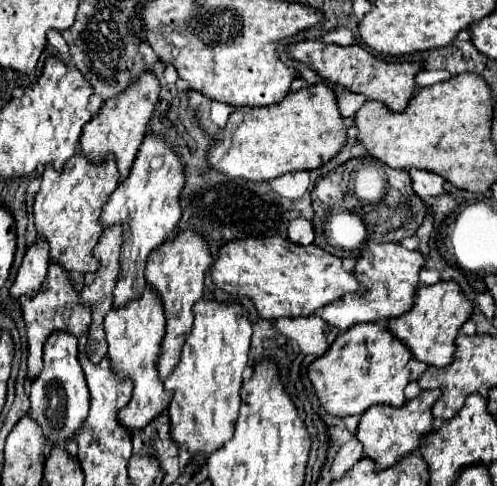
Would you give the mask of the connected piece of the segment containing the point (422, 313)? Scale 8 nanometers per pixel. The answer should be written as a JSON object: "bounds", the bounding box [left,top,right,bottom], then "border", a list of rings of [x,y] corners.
{"bounds":[388,280,474,368],"border":[[[442,280],[432,286],[420,286],[414,308],[398,318],[392,318],[388,322],[388,328],[400,342],[404,342],[412,350],[416,360],[420,360],[428,366],[444,368],[454,358],[458,330],[470,318],[472,310],[474,310],[474,304],[464,296],[458,282]]]}

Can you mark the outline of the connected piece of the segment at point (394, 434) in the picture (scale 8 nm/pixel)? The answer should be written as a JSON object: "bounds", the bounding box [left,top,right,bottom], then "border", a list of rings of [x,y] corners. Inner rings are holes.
{"bounds":[356,390,442,468],"border":[[[424,390],[418,398],[408,400],[404,406],[372,406],[362,414],[356,438],[364,444],[364,456],[374,458],[378,468],[390,468],[404,456],[412,454],[420,446],[420,438],[424,434],[434,432],[434,416],[432,416],[432,406],[442,396],[440,390]]]}

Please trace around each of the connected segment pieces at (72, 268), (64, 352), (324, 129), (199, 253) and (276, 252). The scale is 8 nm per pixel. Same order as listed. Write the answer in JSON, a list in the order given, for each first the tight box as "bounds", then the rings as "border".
[{"bounds":[34,152,118,274],"border":[[[76,152],[62,170],[52,168],[50,164],[46,166],[42,174],[42,186],[34,200],[34,222],[36,222],[38,236],[46,238],[50,244],[50,260],[58,260],[68,272],[84,272],[84,274],[96,272],[100,262],[94,258],[92,250],[98,244],[98,238],[102,236],[102,224],[98,224],[98,220],[100,220],[102,206],[116,190],[116,186],[118,186],[118,168],[114,160],[106,160],[106,164],[98,164],[98,168],[94,168],[94,164],[90,164],[90,160],[82,156],[82,152]]]},{"bounds":[30,332,88,444],"border":[[[54,332],[54,336],[46,338],[44,344],[44,366],[42,372],[32,380],[30,386],[30,416],[42,426],[44,436],[58,444],[70,436],[82,426],[82,422],[88,416],[88,388],[84,380],[84,372],[78,362],[78,340],[70,336],[70,332]]]},{"bounds":[210,84,346,182],"border":[[[326,84],[290,92],[282,102],[262,108],[238,108],[226,128],[220,132],[214,148],[210,148],[212,168],[230,178],[252,182],[274,180],[288,172],[314,170],[330,162],[346,146],[346,126],[338,110],[338,100]]]},{"bounds":[146,230,212,380],"border":[[[194,230],[176,232],[174,236],[170,236],[166,244],[162,244],[162,248],[158,248],[158,252],[150,254],[150,260],[146,260],[146,280],[162,296],[162,304],[168,320],[166,336],[162,342],[162,354],[158,360],[158,372],[162,380],[174,370],[174,366],[180,360],[182,344],[192,330],[192,320],[194,320],[192,306],[202,298],[204,276],[210,264],[212,264],[212,254],[208,242]]]},{"bounds":[212,236,364,320],"border":[[[280,236],[228,242],[220,248],[218,260],[212,266],[212,280],[228,294],[248,296],[258,314],[266,320],[310,316],[348,292],[364,290],[354,272],[342,268],[342,260],[338,256],[332,256],[314,244],[292,244]]]}]

